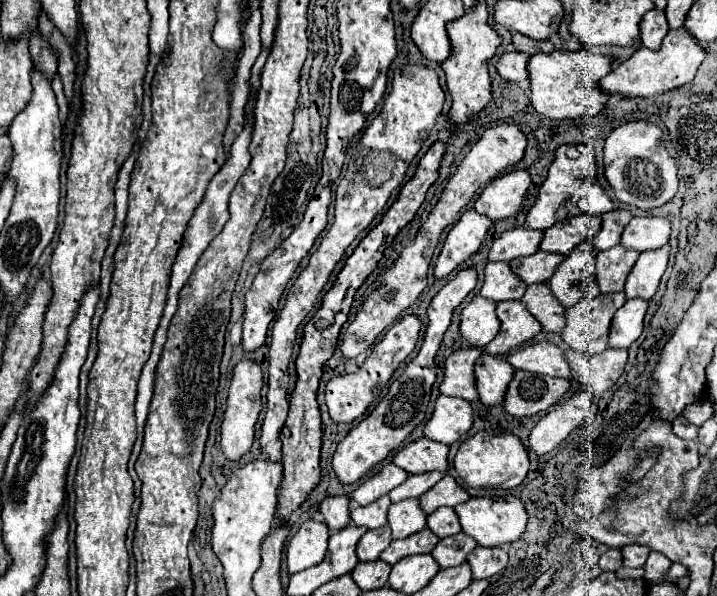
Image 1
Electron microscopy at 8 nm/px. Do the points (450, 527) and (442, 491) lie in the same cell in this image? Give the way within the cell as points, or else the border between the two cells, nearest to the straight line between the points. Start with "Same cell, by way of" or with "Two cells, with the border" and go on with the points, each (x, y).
Two cells, with the border (427, 516), (434, 513), (434, 511), (436, 511), (436, 509), (439, 509), (440, 507), (454, 508)

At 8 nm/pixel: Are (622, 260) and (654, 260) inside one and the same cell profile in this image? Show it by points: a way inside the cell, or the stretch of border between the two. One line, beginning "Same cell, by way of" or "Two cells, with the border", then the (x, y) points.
Two cells, with the border (623, 292), (623, 290), (625, 289), (626, 279), (628, 278), (628, 275), (630, 274), (632, 267), (634, 267), (634, 265), (636, 264), (639, 254)

